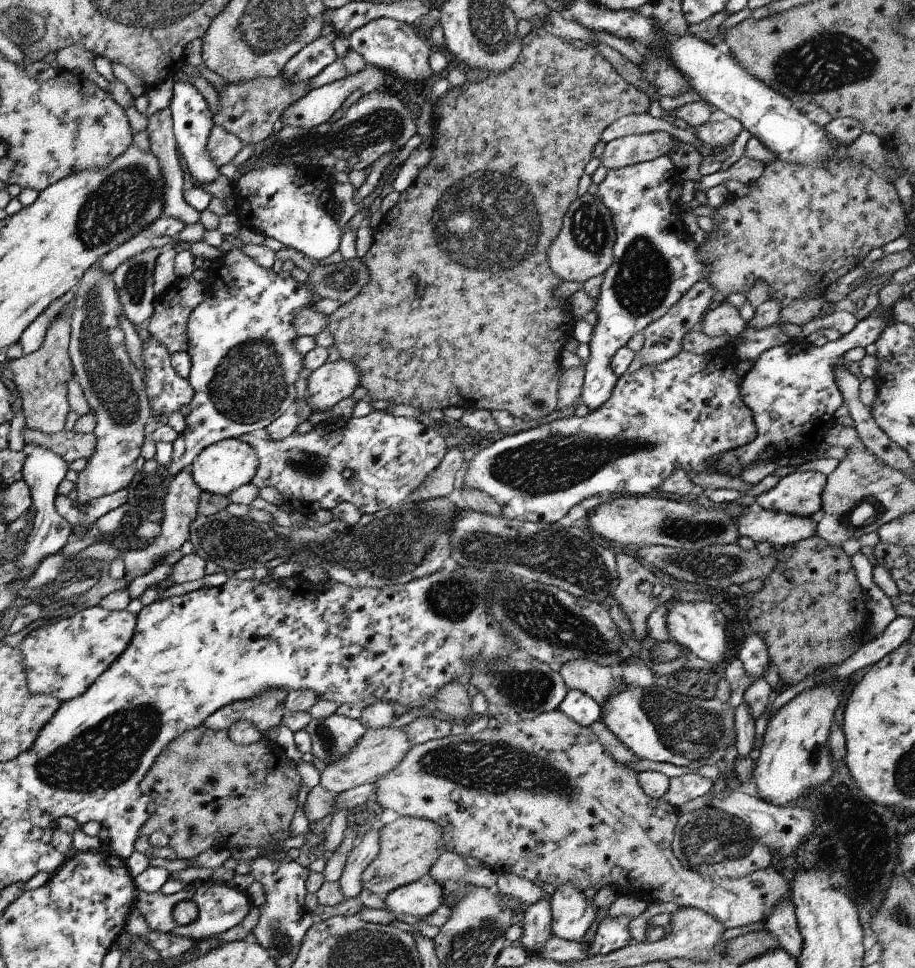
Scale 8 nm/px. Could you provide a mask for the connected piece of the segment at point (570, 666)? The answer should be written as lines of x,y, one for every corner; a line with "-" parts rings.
587,659
563,663
558,673
568,689
577,689
590,696
600,706
600,712
604,702
617,691
616,688
625,684
613,668

